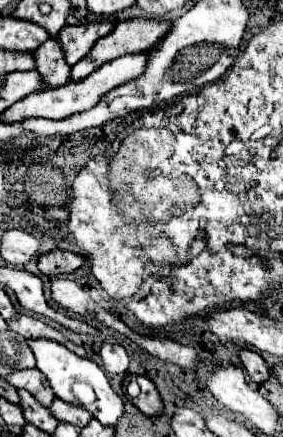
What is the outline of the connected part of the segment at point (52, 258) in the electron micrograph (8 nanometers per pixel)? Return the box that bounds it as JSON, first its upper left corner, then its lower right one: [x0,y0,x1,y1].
[39,250,83,276]

